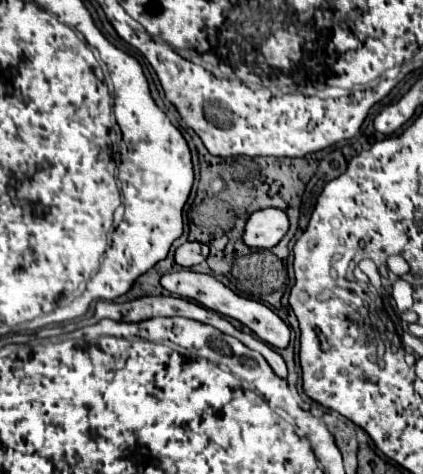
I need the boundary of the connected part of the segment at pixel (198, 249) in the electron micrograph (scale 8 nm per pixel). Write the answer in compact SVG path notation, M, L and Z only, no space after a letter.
M186 241L176 251L176 263L182 265L182 267L192 267L192 265L198 265L198 263L206 261L208 255L210 255L208 245L198 243L198 241Z

